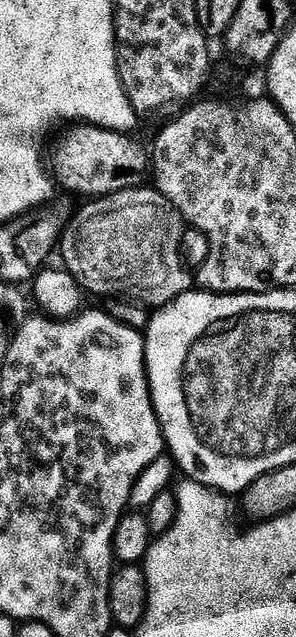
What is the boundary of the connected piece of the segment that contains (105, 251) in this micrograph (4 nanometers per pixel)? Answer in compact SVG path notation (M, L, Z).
M145 185L142 187L135 187L134 189L126 189L125 191L119 191L113 195L102 195L93 198L91 201L86 202L84 208L73 217L72 220L67 220L66 226L62 231L62 238L58 244L58 255L64 258L63 266L71 274L85 292L90 293L93 291L96 295L116 295L120 291L120 287L124 287L124 291L129 300L139 301L145 308L159 309L165 307L167 303L173 303L179 295L184 295L187 291L193 290L194 279L190 274L187 267L184 265L184 258L180 249L182 247L182 233L186 226L183 217L178 214L174 209L174 205L168 203L168 199L163 195L161 191L157 191L155 186Z

